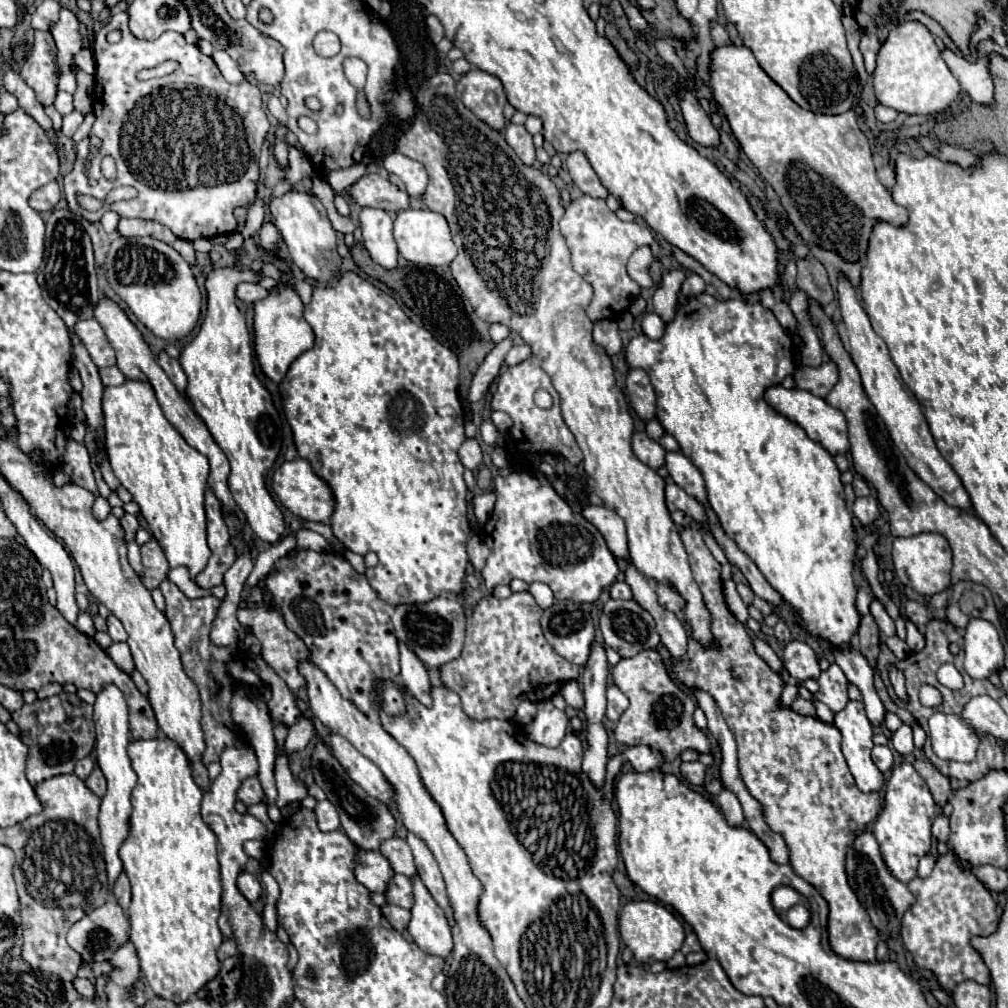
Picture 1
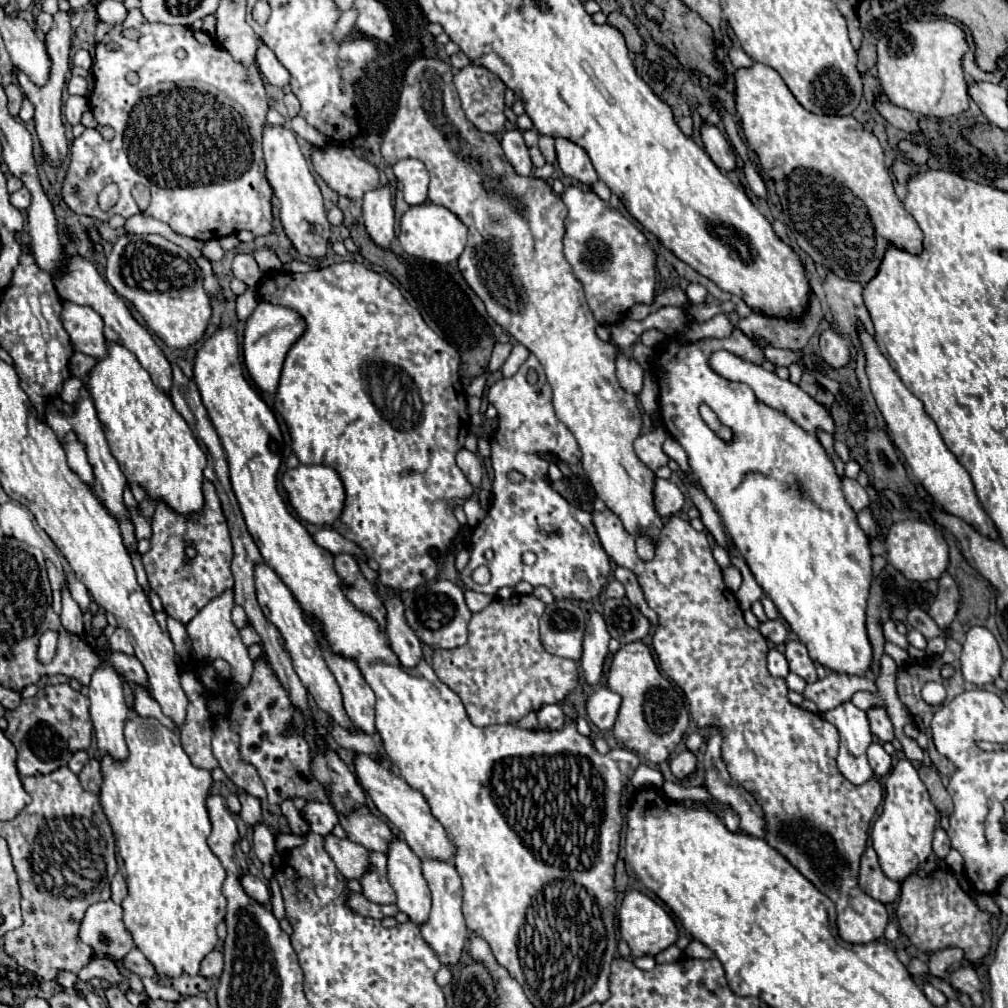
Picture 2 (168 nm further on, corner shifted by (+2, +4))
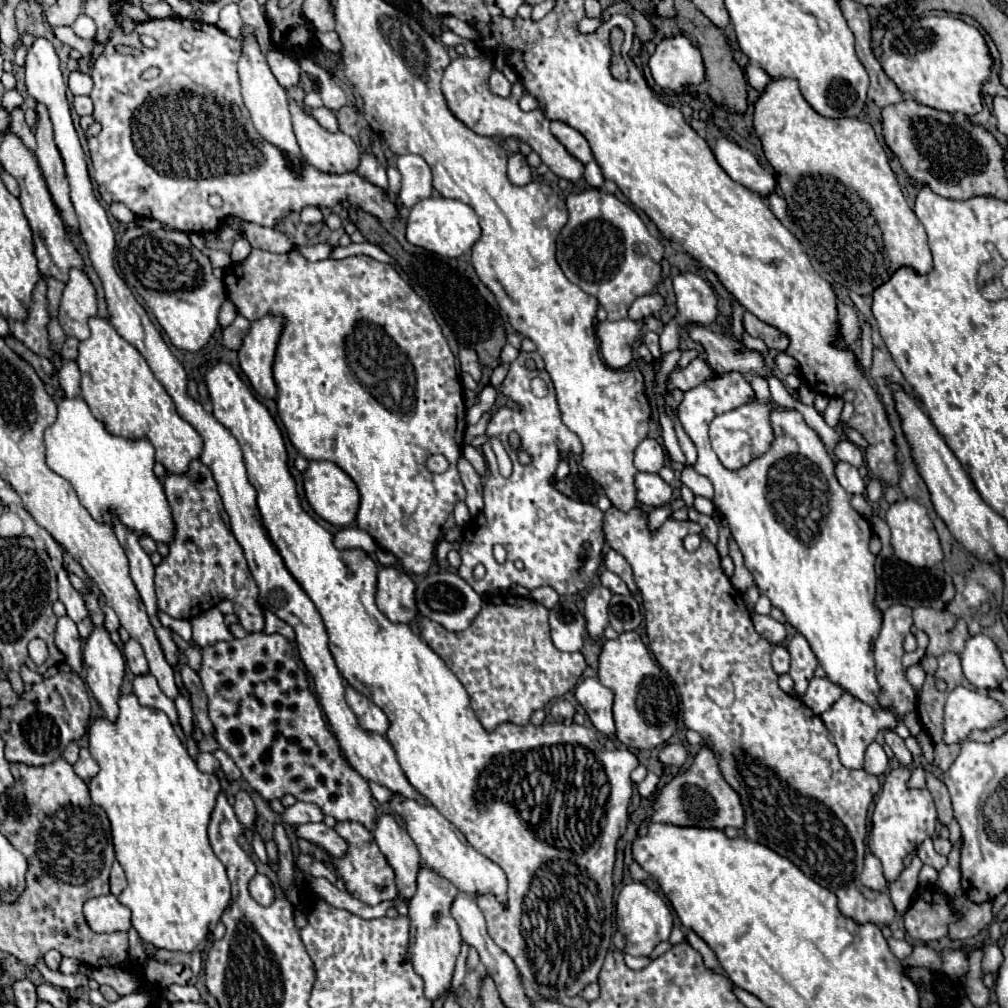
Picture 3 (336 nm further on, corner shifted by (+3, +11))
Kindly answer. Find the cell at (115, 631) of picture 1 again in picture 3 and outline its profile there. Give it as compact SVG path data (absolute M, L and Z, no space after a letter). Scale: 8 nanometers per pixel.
M128 640L128 642L124 644L124 658L126 658L128 668L130 668L136 676L148 674L146 656L144 656L144 652L142 652L142 646L140 646L136 640Z

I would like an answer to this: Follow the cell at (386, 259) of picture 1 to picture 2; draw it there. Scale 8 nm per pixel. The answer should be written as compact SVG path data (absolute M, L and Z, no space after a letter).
M385 187L365 193L363 221L371 241L383 249L389 249L395 237L395 213L391 205L391 195Z

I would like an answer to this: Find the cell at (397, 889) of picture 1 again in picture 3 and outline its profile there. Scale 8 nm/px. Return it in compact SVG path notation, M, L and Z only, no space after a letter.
M336 822L334 830L348 842L346 856L340 856L340 858L332 856L332 862L326 864L334 872L334 876L342 878L346 884L346 890L368 906L376 906L386 900L394 900L398 896L396 876L394 876L394 870L390 868L388 860L382 856L378 844L374 844L374 834L358 822Z

